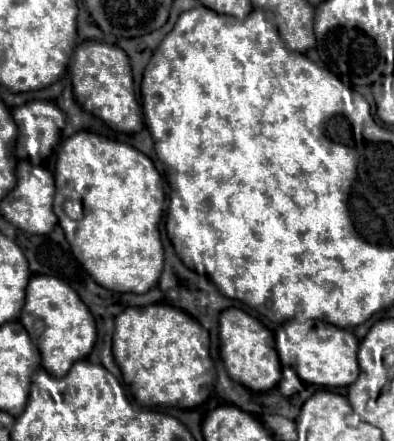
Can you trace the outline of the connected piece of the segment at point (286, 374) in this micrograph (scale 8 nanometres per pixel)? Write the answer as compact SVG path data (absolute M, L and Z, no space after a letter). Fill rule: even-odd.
M284 368L282 372L282 380L278 382L278 388L284 396L292 396L304 390L304 382L298 378L298 374L292 368Z

